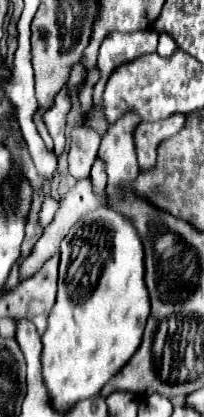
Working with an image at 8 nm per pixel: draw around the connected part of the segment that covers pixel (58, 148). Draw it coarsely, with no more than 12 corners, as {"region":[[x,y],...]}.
{"region":[[68,86],[56,94],[44,112],[54,152],[66,148],[64,128],[72,108]]}

